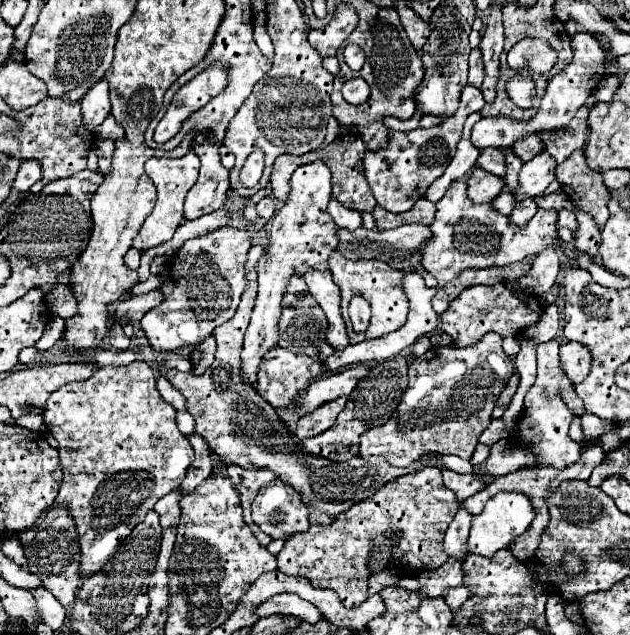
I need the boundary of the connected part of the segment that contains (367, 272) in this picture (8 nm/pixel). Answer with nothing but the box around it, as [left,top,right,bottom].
[329,252,409,344]

